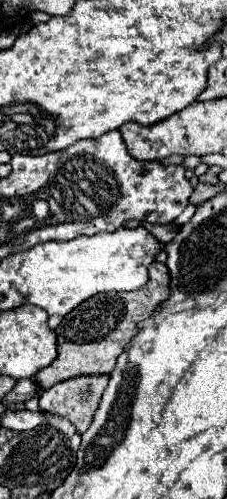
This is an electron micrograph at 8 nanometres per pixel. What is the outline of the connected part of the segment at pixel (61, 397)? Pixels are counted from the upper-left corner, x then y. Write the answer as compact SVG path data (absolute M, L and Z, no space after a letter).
M77 376L55 384L41 392L39 408L43 412L65 416L77 426L77 432L85 432L93 422L93 414L99 406L101 392L109 382L109 376Z

